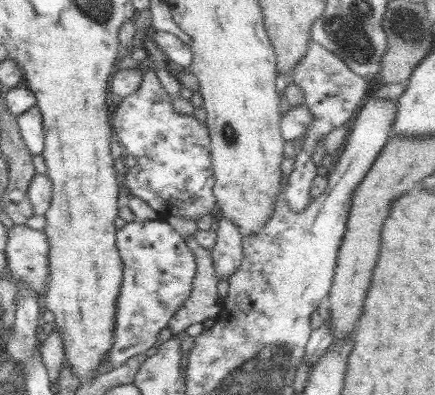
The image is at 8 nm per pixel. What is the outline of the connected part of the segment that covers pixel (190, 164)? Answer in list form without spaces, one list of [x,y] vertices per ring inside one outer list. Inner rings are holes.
[[[146,68],[142,72],[142,83],[135,94],[121,99],[121,103],[117,105],[117,109],[111,117],[111,128],[113,128],[115,139],[123,147],[124,153],[138,160],[136,166],[127,169],[122,181],[124,190],[130,196],[141,199],[157,213],[185,216],[194,222],[202,215],[216,211],[216,199],[213,195],[215,178],[210,156],[209,129],[207,125],[199,123],[193,114],[180,115],[175,111],[171,96],[167,94],[152,70]]]

